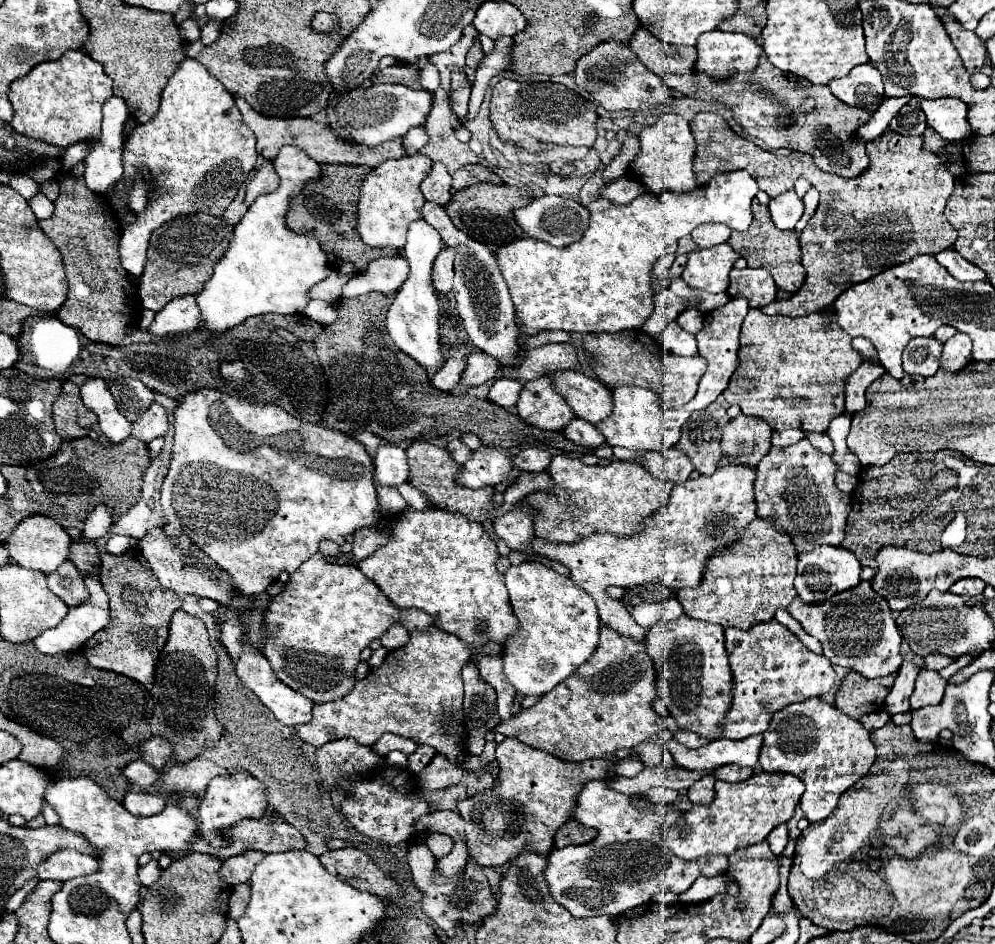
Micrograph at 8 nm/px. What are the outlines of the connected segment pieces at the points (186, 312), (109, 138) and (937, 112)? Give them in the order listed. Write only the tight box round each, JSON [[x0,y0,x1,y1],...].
[[149,296,201,338],[85,96,129,194],[921,98,973,142]]

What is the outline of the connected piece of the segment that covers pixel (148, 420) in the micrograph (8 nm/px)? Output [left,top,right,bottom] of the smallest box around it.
[135,402,169,444]

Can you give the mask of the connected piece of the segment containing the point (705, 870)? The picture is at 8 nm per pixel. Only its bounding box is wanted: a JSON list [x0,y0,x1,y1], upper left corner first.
[545,780,727,918]

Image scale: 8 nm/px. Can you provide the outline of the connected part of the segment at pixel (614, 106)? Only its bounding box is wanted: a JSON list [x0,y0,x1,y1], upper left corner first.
[573,40,675,110]

